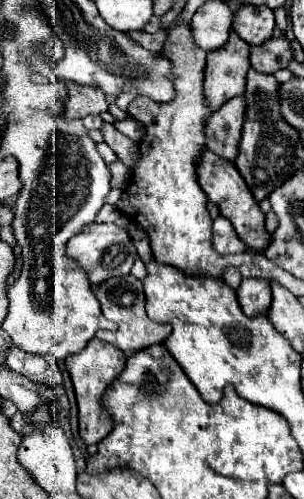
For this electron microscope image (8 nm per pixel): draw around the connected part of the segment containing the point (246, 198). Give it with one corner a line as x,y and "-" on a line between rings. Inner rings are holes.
205,149
203,157
201,157
199,165
197,165
197,177
199,177
201,189
207,193
209,201
219,205
221,215
227,217
233,223
237,235
247,245
247,249
257,251
257,253
263,251
267,247
267,243
271,241
271,233
265,229
265,213
259,209
259,203
255,201
255,197
249,191
247,183
241,179
237,167

